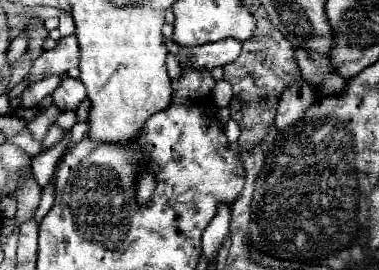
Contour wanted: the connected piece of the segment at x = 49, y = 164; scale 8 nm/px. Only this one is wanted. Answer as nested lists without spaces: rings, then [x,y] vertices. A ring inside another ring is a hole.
[[[65,131],[64,138],[52,148],[45,149],[38,156],[32,156],[30,160],[30,168],[32,168],[32,174],[36,178],[36,182],[40,184],[40,188],[44,188],[48,184],[48,180],[54,176],[54,170],[56,170],[56,162],[60,158],[60,154],[63,154],[66,144],[70,139],[70,131]]]

